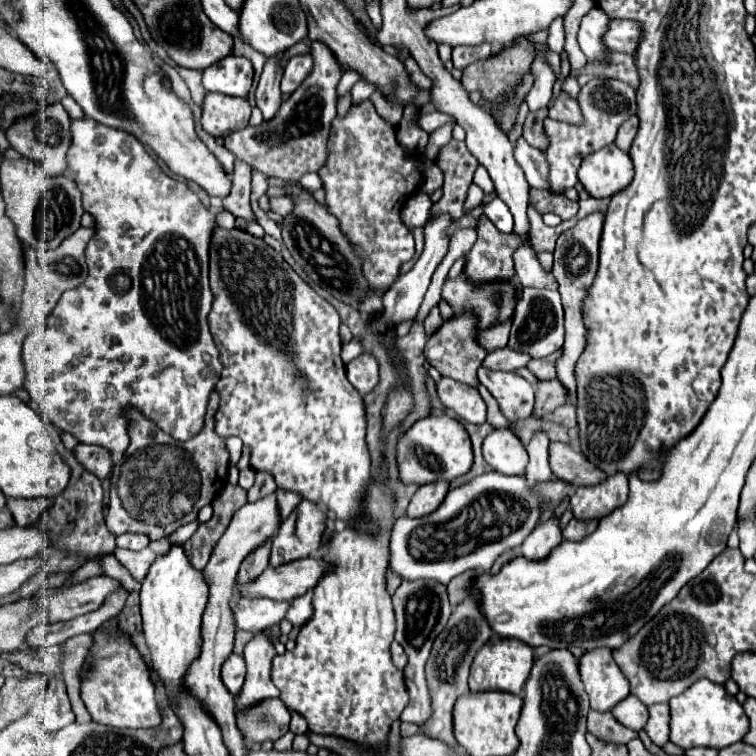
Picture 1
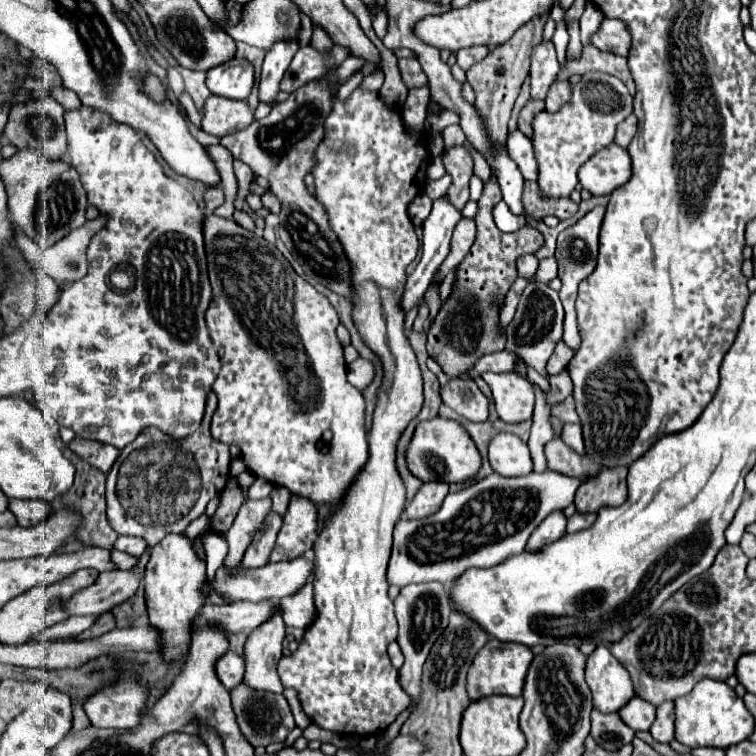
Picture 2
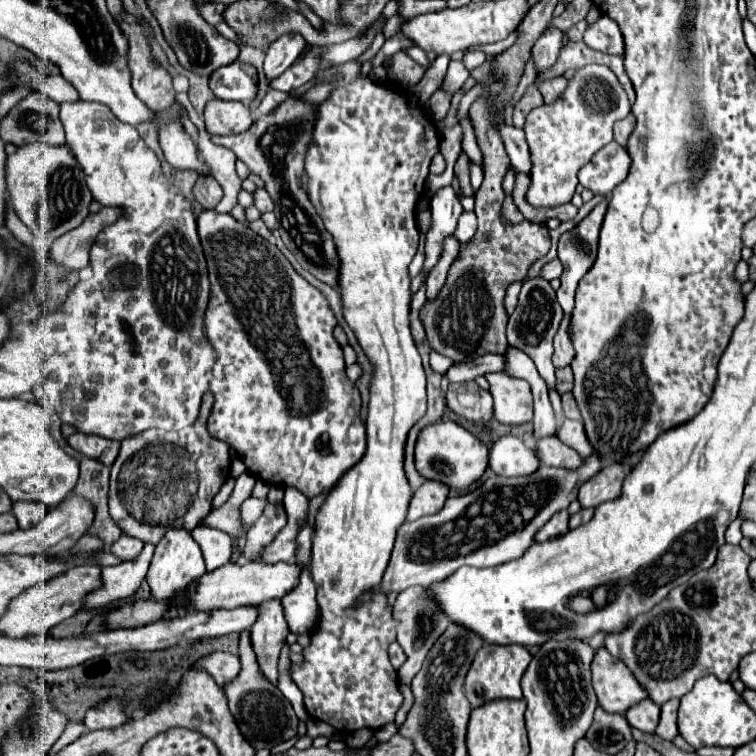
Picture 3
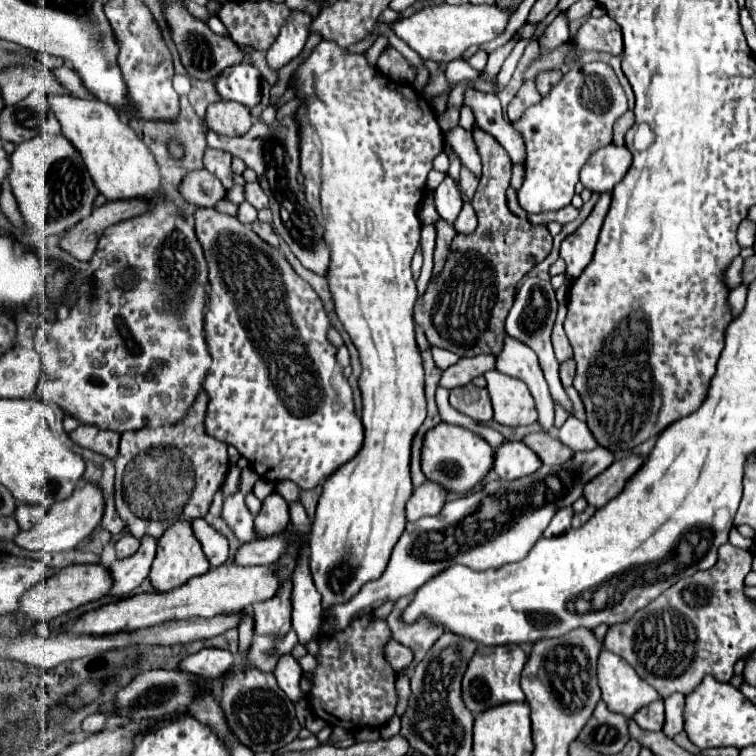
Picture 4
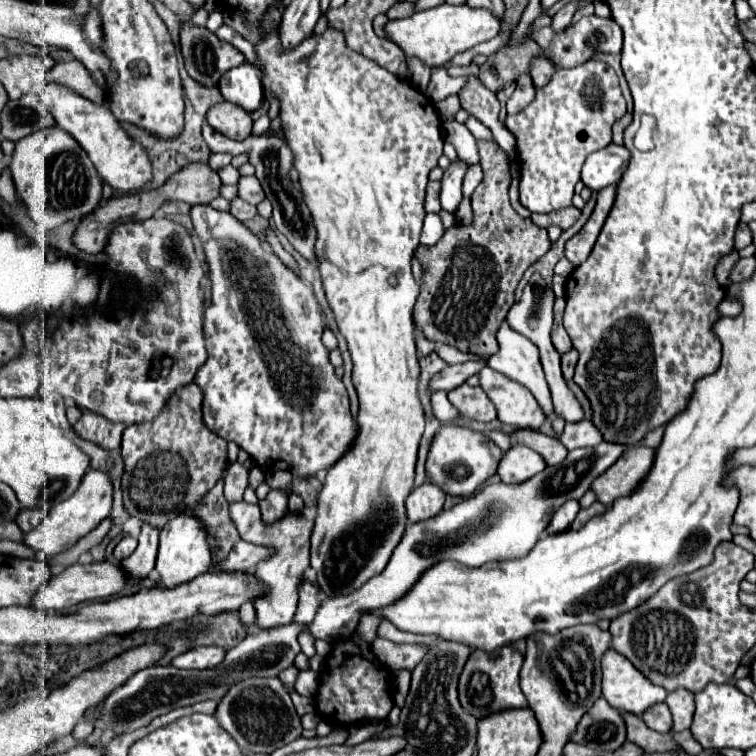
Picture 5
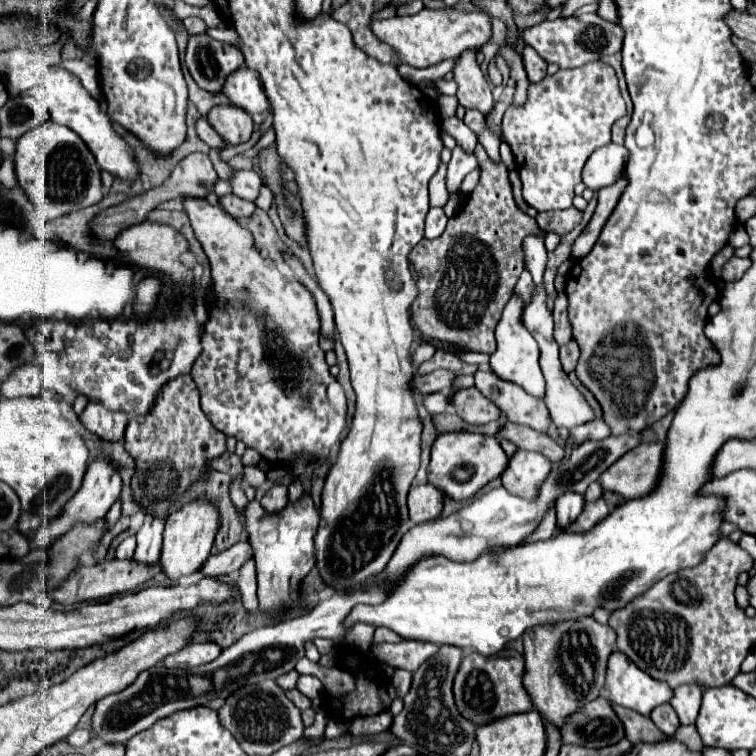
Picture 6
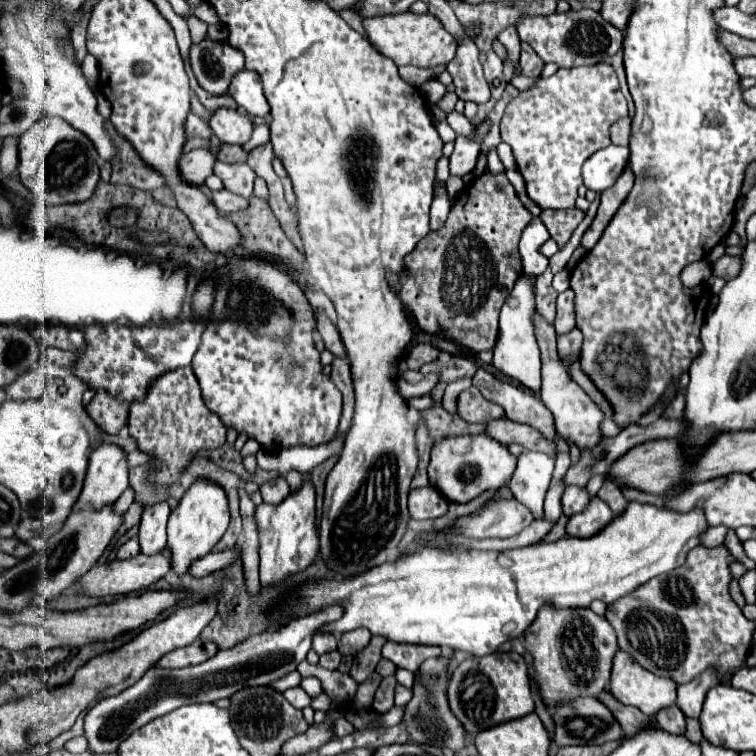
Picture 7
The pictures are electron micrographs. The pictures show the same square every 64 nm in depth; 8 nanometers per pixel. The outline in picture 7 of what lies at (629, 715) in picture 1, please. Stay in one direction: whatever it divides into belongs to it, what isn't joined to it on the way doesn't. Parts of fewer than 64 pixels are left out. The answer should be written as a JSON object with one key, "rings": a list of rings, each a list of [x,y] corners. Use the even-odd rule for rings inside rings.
{"rings":[[[676,704],[668,706],[668,708],[662,708],[656,714],[656,722],[662,730],[666,730],[670,734],[684,734],[686,732],[686,718],[680,712],[680,708],[676,708]]]}

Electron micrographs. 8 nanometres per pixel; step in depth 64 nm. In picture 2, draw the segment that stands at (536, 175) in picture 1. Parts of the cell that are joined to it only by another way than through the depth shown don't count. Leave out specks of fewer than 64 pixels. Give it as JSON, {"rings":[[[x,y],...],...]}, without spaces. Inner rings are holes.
{"rings":[[[520,130],[508,132],[506,148],[508,148],[508,154],[512,156],[512,160],[518,164],[522,176],[528,180],[536,180],[538,164],[536,164],[532,142],[528,140],[528,136],[524,136]]]}

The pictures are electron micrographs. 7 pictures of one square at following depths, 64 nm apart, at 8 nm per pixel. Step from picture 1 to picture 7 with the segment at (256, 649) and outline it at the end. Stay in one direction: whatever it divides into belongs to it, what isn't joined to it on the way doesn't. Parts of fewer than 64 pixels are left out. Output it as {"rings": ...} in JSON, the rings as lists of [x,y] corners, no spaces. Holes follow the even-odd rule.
{"rings":[[[306,478],[302,486],[280,504],[256,506],[256,522],[260,530],[260,582],[262,584],[284,580],[286,576],[296,574],[304,570],[308,564],[312,564],[318,552],[314,500],[316,500],[316,490],[312,478]]]}

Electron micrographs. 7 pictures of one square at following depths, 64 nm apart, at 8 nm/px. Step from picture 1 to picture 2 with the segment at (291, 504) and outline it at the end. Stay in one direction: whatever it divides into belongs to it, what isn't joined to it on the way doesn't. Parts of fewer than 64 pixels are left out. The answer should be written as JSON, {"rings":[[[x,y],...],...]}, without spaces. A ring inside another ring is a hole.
{"rings":[[[274,486],[270,498],[272,500],[272,510],[284,517],[290,498],[289,490],[282,486]]]}

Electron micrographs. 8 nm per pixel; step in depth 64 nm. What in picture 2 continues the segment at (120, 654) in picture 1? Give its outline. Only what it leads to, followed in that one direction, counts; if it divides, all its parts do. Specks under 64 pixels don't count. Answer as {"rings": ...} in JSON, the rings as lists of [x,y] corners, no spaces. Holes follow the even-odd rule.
{"rings":[[[126,676],[122,682],[100,690],[84,704],[84,712],[94,728],[134,728],[140,724],[146,702],[146,688],[138,678]]]}

